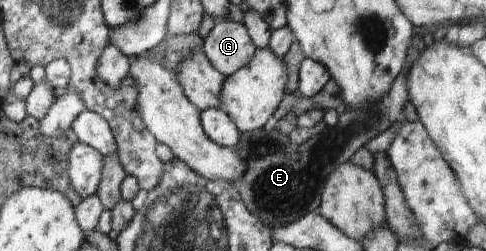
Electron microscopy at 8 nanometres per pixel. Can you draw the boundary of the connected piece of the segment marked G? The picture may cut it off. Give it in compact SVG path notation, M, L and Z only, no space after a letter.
M225 18L217 20L202 46L213 68L224 77L248 65L256 49L245 25Z

